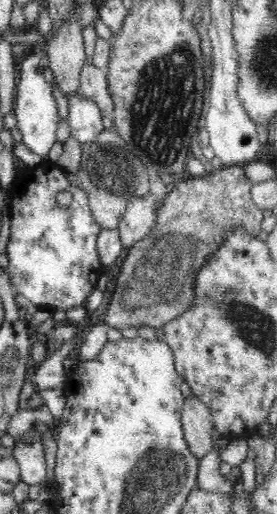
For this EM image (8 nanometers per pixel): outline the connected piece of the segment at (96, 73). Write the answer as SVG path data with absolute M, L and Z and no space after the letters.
M84 65L80 75L80 95L94 100L100 107L102 118L111 117L114 101L108 92L107 69L95 65Z

